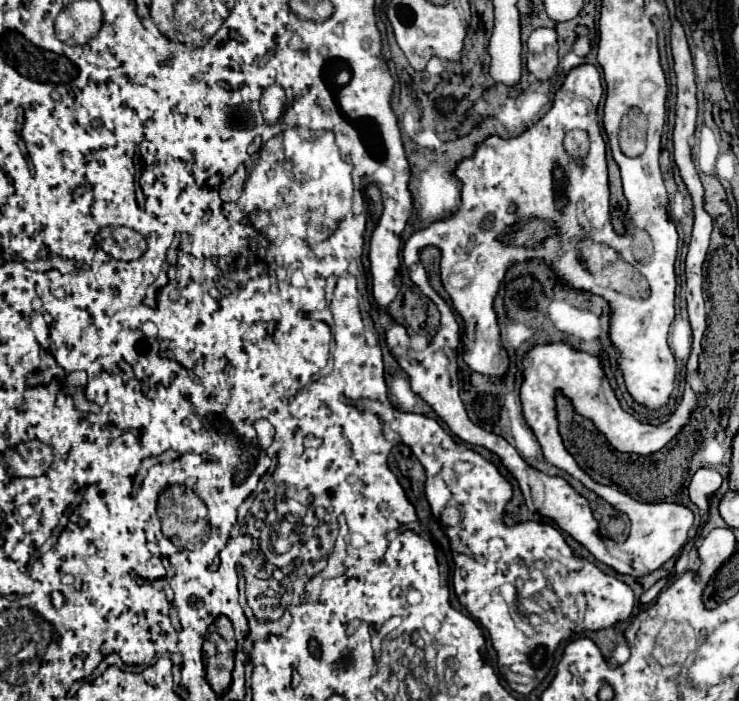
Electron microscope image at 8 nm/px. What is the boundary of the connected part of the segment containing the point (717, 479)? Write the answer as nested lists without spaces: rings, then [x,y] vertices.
[[[699,468],[689,484],[689,496],[691,502],[699,508],[699,510],[707,510],[709,506],[709,498],[719,490],[723,478],[717,470],[713,468]]]

